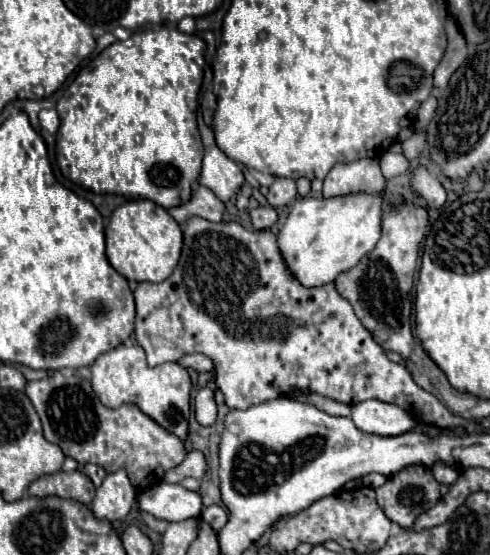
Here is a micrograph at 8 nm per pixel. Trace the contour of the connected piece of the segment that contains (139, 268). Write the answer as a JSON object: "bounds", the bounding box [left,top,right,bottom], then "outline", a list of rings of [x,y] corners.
{"bounds":[105,200,183,282],"outline":[[[131,200],[115,208],[111,214],[111,222],[105,230],[107,238],[107,258],[111,266],[135,282],[163,282],[171,276],[179,262],[183,232],[173,216],[155,202],[149,200]]]}

